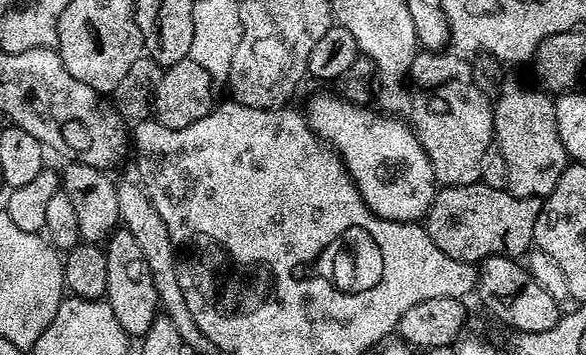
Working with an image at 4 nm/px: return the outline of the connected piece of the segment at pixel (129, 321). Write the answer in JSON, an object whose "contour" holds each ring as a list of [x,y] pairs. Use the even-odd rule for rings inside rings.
{"contour":[[[121,227],[110,234],[104,248],[108,259],[108,287],[104,300],[112,307],[112,315],[116,315],[127,337],[141,338],[160,309],[156,283],[152,279],[152,271],[148,271],[148,259],[144,259],[144,251],[140,251],[140,243],[136,243],[132,231]]]}

